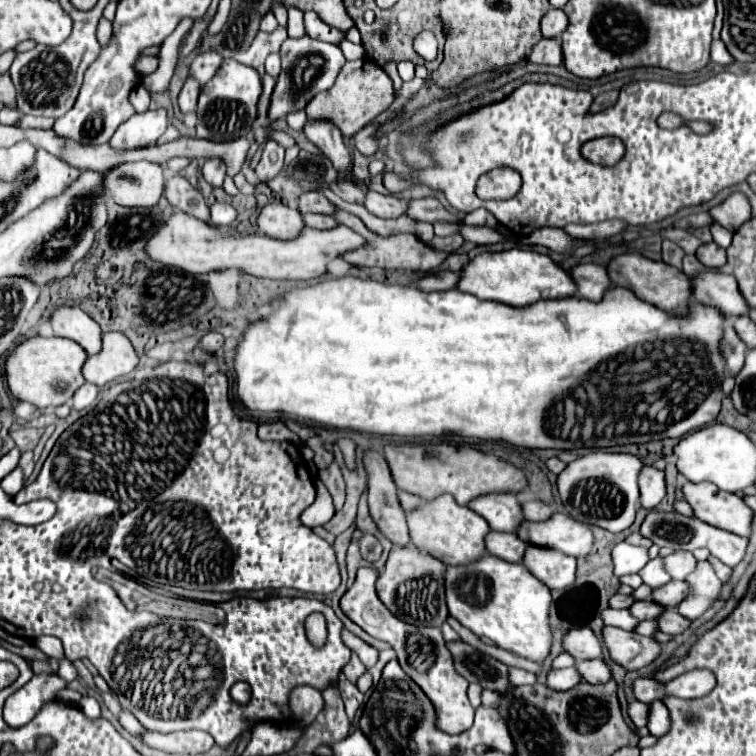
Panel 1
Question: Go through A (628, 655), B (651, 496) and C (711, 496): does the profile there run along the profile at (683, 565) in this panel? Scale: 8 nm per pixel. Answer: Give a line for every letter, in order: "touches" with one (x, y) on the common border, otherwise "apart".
A: apart
B: apart
C: apart

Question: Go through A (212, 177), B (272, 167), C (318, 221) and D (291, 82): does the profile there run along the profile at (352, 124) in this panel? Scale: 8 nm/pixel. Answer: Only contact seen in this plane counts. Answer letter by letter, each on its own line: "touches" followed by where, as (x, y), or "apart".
A: apart
B: apart
C: apart
D: touches (329, 87)

